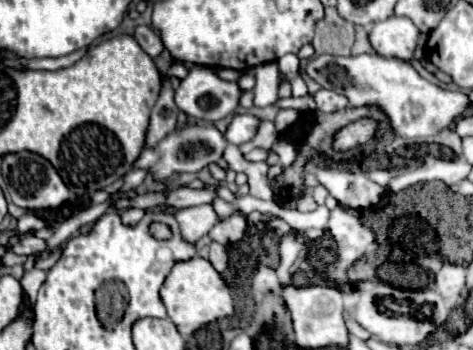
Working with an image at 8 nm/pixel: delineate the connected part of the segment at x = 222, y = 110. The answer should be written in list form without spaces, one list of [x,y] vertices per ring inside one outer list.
[[[194,66],[174,90],[176,106],[196,120],[218,122],[236,110],[240,90],[236,82],[220,80],[214,70]]]

